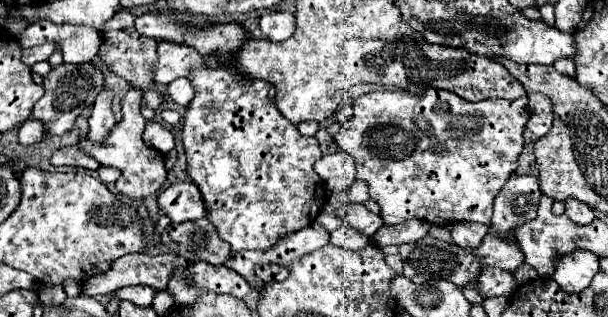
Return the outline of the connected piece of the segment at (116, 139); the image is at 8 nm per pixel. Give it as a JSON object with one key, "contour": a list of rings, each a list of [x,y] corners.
{"contour":[[[131,88],[127,96],[123,98],[122,120],[115,124],[115,130],[109,132],[103,144],[91,142],[87,136],[80,138],[78,146],[91,158],[95,158],[103,166],[115,166],[121,170],[119,180],[115,182],[117,190],[129,198],[143,200],[155,192],[159,192],[167,180],[167,168],[165,168],[165,156],[161,152],[155,152],[155,148],[145,146],[143,142],[143,128],[146,125],[146,119],[141,115],[140,104],[142,96],[140,90]]]}

